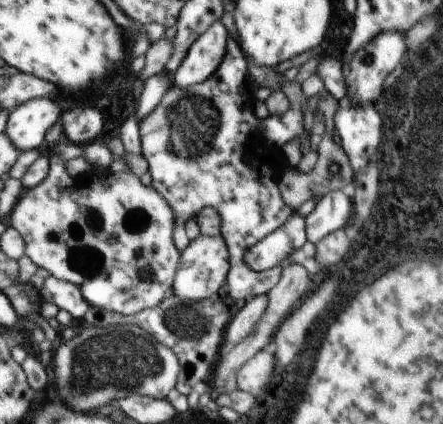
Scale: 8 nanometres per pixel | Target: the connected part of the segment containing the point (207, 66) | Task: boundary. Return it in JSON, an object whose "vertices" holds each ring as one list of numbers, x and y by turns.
{"vertices":[[221,21,213,23,187,50,173,73,174,85,186,88,211,77,227,56,229,39,230,32,226,26]]}

